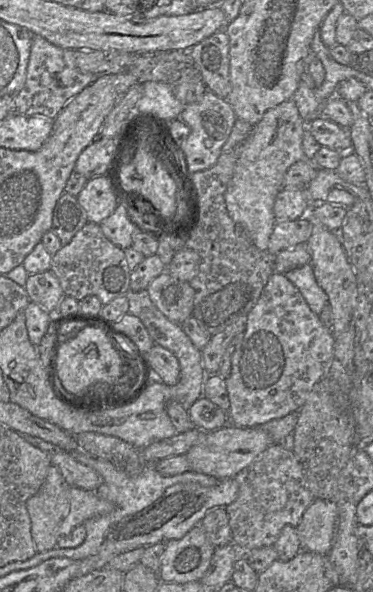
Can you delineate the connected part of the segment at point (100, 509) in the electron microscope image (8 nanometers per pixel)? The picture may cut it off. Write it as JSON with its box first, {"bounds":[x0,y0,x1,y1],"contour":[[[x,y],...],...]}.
{"bounds":[26,465,115,552],"contour":[[[51,465],[46,479],[36,495],[31,497],[26,508],[31,520],[31,534],[37,552],[45,552],[56,547],[62,536],[69,534],[75,527],[88,519],[111,513],[115,505],[88,491],[69,485],[56,466]]]}

